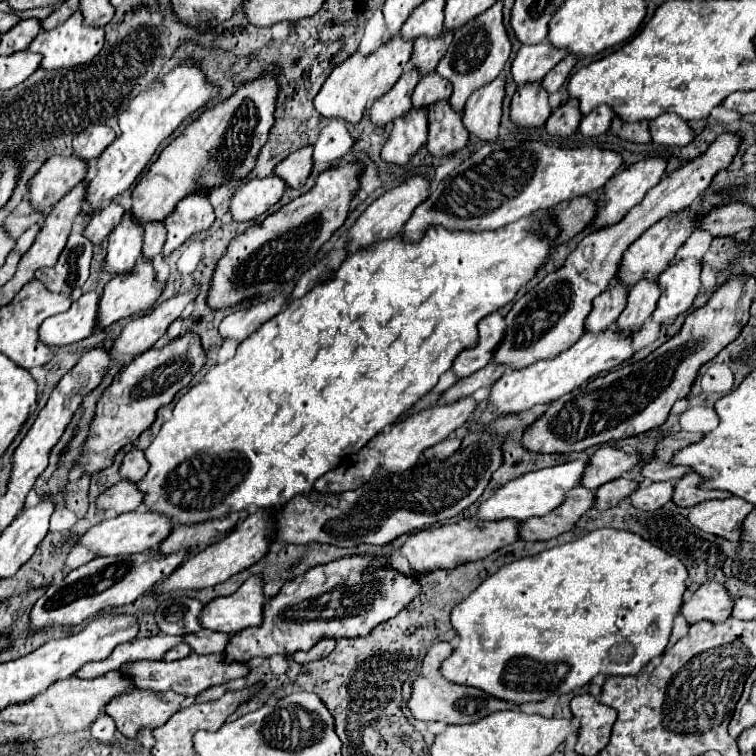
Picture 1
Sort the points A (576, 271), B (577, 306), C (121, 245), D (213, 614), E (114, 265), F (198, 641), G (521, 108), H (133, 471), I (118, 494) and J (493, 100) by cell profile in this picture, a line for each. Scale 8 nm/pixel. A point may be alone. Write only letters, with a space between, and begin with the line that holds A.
A B
C E
D
F
G
H
I
J

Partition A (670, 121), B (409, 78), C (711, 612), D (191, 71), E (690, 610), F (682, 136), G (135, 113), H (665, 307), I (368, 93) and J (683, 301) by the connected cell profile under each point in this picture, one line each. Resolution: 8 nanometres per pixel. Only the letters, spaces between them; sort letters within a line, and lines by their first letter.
A F
B
C E
D G
H J
I

